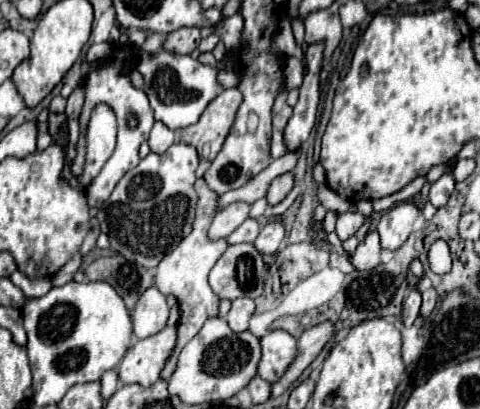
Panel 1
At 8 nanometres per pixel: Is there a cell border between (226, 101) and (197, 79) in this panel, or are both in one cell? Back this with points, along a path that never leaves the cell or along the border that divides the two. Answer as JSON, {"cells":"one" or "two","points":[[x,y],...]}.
{"cells":"two","points":[[179,133],[183,128],[192,126],[200,120],[205,108],[220,94],[222,89]]}

